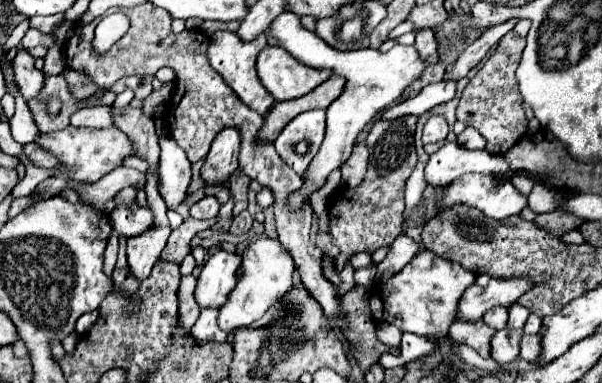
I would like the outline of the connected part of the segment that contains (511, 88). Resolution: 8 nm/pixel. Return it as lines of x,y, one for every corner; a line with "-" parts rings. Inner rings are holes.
515,31
503,35
495,53
487,59
483,69
467,83
457,105
457,119
475,127
487,139
487,151
493,155
505,155
515,143
521,141
527,129
527,117
521,105
521,93
515,79
515,71
521,61
525,39

